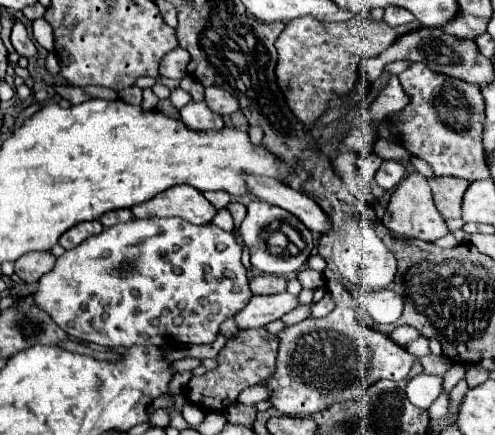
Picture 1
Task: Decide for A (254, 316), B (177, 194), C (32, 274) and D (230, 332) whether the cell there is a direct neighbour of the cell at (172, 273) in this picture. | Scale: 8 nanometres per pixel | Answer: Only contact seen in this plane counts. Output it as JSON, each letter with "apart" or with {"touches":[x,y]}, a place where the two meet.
{"A":{"touches":[244,306]},"B":{"touches":[173,216]},"C":{"touches":[48,271]},"D":{"touches":[223,321]}}

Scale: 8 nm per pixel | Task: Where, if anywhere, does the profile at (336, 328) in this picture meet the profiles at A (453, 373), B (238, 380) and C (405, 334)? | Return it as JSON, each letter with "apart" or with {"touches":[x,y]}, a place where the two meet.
{"A":{"touches":[448,369]},"B":{"touches":[275,361]},"C":{"touches":[395,341]}}

